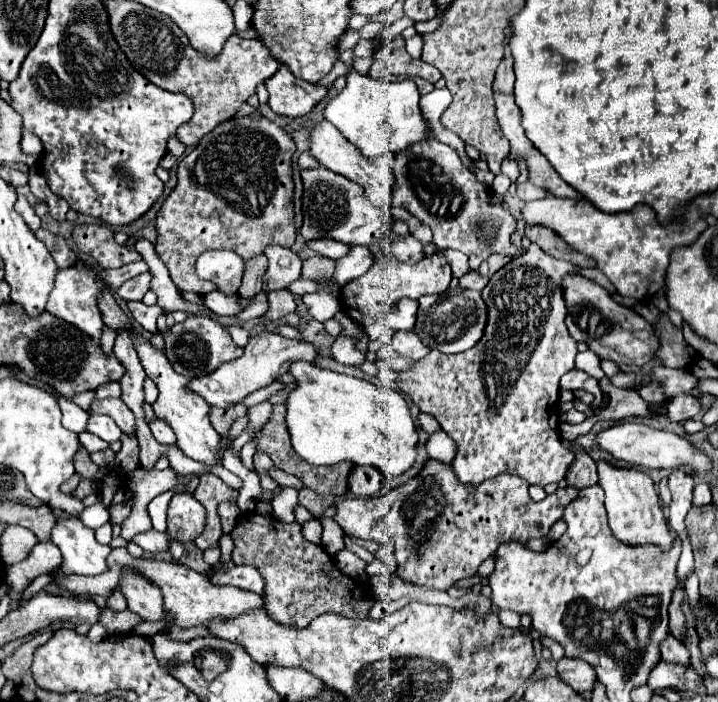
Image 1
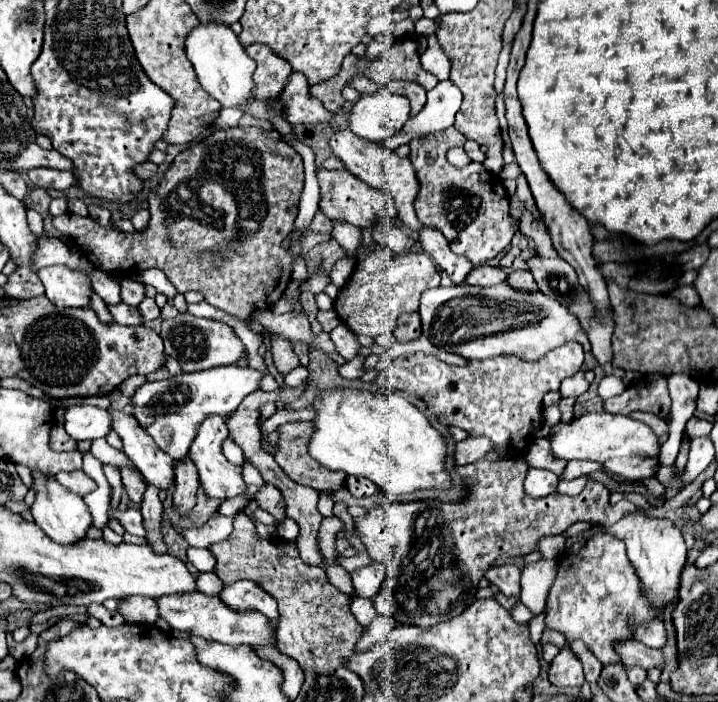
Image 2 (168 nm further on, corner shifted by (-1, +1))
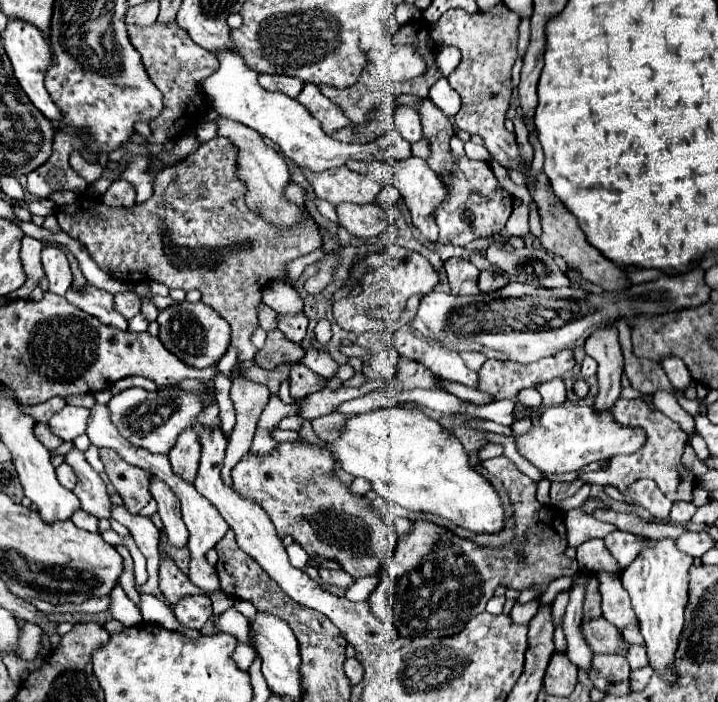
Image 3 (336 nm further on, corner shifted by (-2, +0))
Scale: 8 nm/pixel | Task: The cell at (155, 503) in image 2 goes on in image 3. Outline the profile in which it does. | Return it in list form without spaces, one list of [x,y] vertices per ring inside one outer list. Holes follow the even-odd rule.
[[[163,557],[159,565],[159,589],[163,597],[171,603],[171,607],[175,607],[177,601],[185,595],[203,593],[199,587],[193,587],[193,583],[181,573],[181,569],[169,557]]]

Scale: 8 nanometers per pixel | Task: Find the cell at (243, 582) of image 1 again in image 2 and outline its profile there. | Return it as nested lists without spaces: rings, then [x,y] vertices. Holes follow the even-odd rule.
[[[240,580],[240,582],[232,582],[232,584],[224,584],[220,598],[228,608],[258,610],[270,618],[272,626],[276,626],[276,622],[278,622],[276,600],[266,590],[260,590],[260,586],[256,586],[256,582],[252,582],[252,580]]]

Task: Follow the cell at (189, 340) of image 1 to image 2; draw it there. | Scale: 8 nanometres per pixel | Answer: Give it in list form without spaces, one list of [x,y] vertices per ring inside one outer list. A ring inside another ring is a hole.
[[[178,314],[176,318],[162,322],[162,332],[166,354],[176,358],[182,372],[200,372],[214,366],[234,364],[240,356],[244,356],[246,348],[240,342],[240,338],[222,322],[218,320],[206,320],[192,314]]]

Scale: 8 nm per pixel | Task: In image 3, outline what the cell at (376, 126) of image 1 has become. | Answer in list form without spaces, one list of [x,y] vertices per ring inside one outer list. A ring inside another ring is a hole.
[[[401,105],[395,109],[395,129],[407,139],[409,143],[417,143],[421,139],[421,119],[415,109]]]

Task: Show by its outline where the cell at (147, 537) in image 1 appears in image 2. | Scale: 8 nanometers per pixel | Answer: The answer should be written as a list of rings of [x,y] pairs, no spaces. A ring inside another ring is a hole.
[[[128,508],[126,512],[116,510],[116,512],[110,512],[110,514],[114,514],[114,518],[122,522],[122,526],[124,526],[124,530],[126,530],[128,534],[134,534],[134,536],[140,536],[140,538],[144,538],[144,536],[146,536],[144,520],[142,520],[142,514],[140,514],[138,510]]]

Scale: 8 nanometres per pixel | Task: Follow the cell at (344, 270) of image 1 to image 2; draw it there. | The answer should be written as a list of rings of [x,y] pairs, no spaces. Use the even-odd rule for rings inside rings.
[[[332,222],[332,224],[334,224],[332,238],[344,248],[346,258],[356,258],[360,246],[362,246],[360,228],[356,228],[352,224],[338,224],[338,222]]]

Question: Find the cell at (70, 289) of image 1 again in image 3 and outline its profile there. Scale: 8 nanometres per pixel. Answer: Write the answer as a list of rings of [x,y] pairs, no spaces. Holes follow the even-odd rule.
[[[51,245],[51,247],[43,247],[41,261],[43,261],[45,275],[49,279],[49,291],[63,297],[65,291],[69,289],[69,283],[73,281],[67,255],[59,247]]]

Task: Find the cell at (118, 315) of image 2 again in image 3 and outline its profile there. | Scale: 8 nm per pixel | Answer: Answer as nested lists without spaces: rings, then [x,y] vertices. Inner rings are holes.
[[[73,285],[69,287],[69,295],[65,295],[65,299],[75,305],[77,309],[85,311],[87,315],[93,315],[97,317],[101,323],[109,325],[109,327],[115,327],[119,331],[125,331],[127,329],[127,321],[123,315],[119,315],[115,309],[113,309],[113,295],[103,291],[103,289],[97,289],[93,285],[85,285],[85,291],[83,289],[75,289]]]

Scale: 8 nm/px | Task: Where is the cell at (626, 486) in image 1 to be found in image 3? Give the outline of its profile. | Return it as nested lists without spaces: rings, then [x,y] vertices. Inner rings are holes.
[[[663,539],[663,541],[651,541],[651,547],[645,547],[641,555],[621,573],[623,585],[631,595],[633,611],[641,625],[641,635],[647,645],[649,667],[653,667],[653,671],[667,685],[677,683],[677,673],[673,671],[673,663],[685,621],[683,613],[687,605],[687,587],[689,587],[687,571],[691,565],[693,565],[691,555],[679,551],[673,539]]]

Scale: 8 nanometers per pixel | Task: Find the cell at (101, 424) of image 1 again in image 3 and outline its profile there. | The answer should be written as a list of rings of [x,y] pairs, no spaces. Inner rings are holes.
[[[65,405],[61,411],[57,411],[47,421],[47,425],[63,441],[73,441],[75,437],[79,437],[81,433],[85,433],[87,419],[89,419],[89,409]]]

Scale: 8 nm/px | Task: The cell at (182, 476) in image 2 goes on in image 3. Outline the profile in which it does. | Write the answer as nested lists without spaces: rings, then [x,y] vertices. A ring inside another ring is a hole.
[[[187,427],[185,431],[181,431],[181,435],[177,437],[177,443],[169,451],[169,461],[171,461],[173,473],[179,475],[181,479],[191,481],[191,483],[197,475],[199,453],[201,453],[201,445],[199,445],[197,435],[199,433],[195,427]]]

